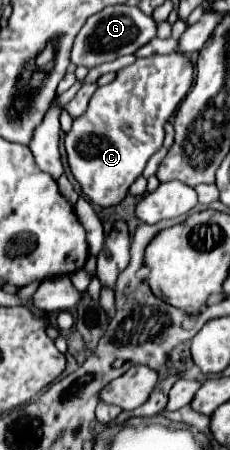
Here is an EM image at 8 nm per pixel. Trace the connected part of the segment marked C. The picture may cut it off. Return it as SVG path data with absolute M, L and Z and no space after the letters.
M167 54L167 56L149 56L149 58L137 58L131 66L121 68L117 72L117 78L101 86L93 98L89 100L89 108L73 120L73 128L65 134L65 150L67 150L67 162L75 176L75 180L81 184L83 194L89 198L95 206L117 206L125 196L129 186L143 174L143 168L151 154L155 154L163 146L163 126L177 110L179 102L185 98L189 88L193 86L193 66L187 56L183 54Z

